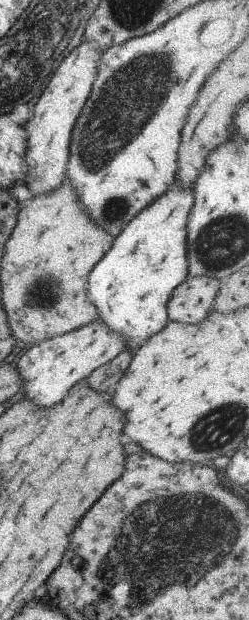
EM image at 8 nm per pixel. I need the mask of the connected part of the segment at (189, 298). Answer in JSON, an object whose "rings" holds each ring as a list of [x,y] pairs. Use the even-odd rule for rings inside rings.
{"rings":[[[188,277],[182,280],[170,293],[166,303],[166,313],[170,321],[178,321],[184,325],[202,323],[212,307],[214,295],[218,291],[216,279],[204,277]]]}

